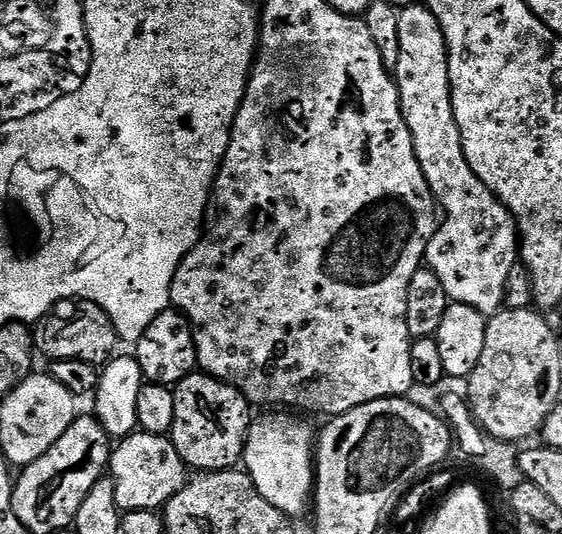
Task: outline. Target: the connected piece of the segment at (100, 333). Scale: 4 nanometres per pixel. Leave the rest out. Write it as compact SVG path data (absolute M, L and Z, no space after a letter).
M65 299L62 303L56 303L36 324L35 347L49 361L74 359L104 365L114 358L119 340L115 325L111 325L111 317L107 317L107 313L99 309L99 305L86 299Z

